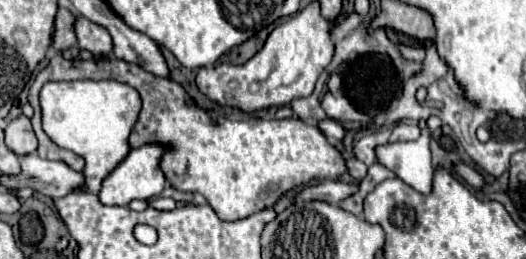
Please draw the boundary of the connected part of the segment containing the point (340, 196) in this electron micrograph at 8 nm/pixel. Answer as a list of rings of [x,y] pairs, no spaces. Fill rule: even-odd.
[[[324,180],[316,186],[308,186],[296,200],[322,200],[328,204],[340,204],[342,200],[354,196],[358,192],[358,184],[346,184],[340,180]]]

